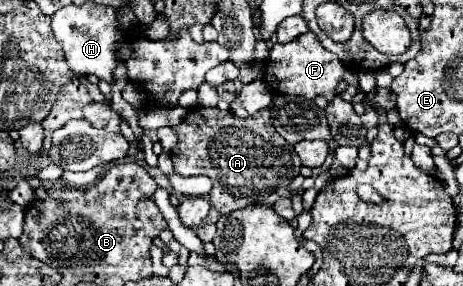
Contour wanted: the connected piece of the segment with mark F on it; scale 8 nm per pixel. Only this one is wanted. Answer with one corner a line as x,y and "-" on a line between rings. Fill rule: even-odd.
305,32
297,40
289,44
277,42
269,50
263,78
271,86
271,90
277,94
295,94
295,96
305,96
311,100
315,96
325,96
327,100
333,100
337,96
337,84
343,80
345,72
347,72
345,64
341,64
341,60
337,60
333,52
325,50
313,32

